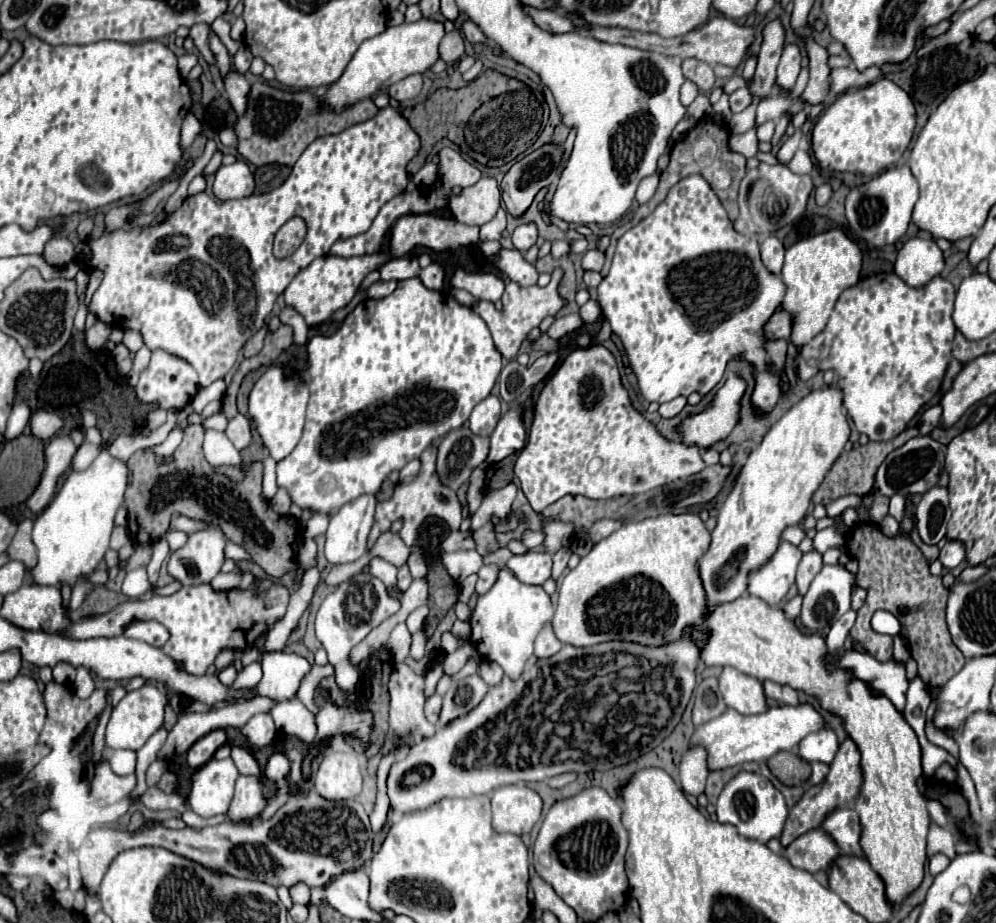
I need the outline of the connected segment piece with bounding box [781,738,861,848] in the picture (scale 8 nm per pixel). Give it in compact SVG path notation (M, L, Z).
M847 738L847 740L839 746L839 752L837 752L835 760L831 762L831 770L829 770L827 778L825 778L821 784L807 788L807 792L803 794L803 798L799 800L799 804L795 804L795 808L789 810L789 816L787 816L787 822L785 822L785 830L783 830L783 836L781 836L783 848L787 848L793 840L797 840L799 836L807 834L809 830L819 828L819 826L825 822L825 818L827 818L839 804L853 802L853 800L857 798L857 794L859 794L859 786L861 786L859 750L857 750L855 744Z

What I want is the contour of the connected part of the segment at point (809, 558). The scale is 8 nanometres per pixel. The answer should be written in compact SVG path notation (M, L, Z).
M807 552L803 554L803 560L799 564L799 570L797 570L797 590L801 596L807 594L809 590L809 584L811 580L815 578L815 574L823 568L823 562L821 562L821 554L819 552Z

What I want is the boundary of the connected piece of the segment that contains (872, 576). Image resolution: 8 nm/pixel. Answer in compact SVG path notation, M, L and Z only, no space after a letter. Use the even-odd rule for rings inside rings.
M861 526L859 536L847 536L847 550L859 562L859 586L867 590L865 604L857 610L857 622L851 628L851 636L863 644L863 648L877 660L889 660L893 638L887 634L877 634L871 630L871 616L877 610L887 610L901 620L901 636L909 642L911 656L919 664L919 676L927 686L943 686L951 676L955 676L963 664L965 656L953 644L951 634L945 624L945 604L947 588L941 582L941 576L931 576L929 562L921 550L903 538L885 538L881 530L873 526Z

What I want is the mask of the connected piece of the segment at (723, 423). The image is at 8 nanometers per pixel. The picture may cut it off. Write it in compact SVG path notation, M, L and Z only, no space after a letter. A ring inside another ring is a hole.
M727 372L723 386L717 390L713 404L681 424L685 444L697 444L709 448L713 442L729 436L737 422L739 400L745 392L745 382L739 380L733 372Z

